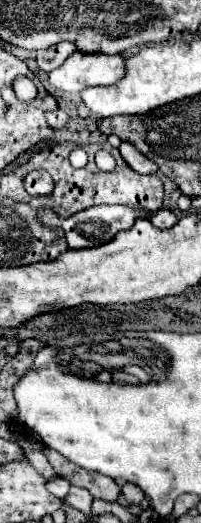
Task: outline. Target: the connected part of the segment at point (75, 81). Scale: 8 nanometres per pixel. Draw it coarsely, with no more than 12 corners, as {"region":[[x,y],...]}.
{"region":[[74,51],[50,83],[60,91],[112,85],[124,55]]}

